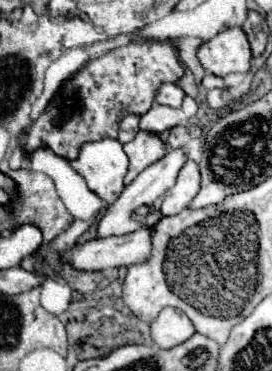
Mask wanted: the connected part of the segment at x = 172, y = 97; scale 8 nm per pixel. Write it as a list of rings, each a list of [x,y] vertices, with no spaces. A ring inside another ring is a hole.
[[[161,84],[159,90],[157,90],[157,94],[155,94],[155,102],[179,108],[183,96],[185,96],[185,92],[177,84]]]

